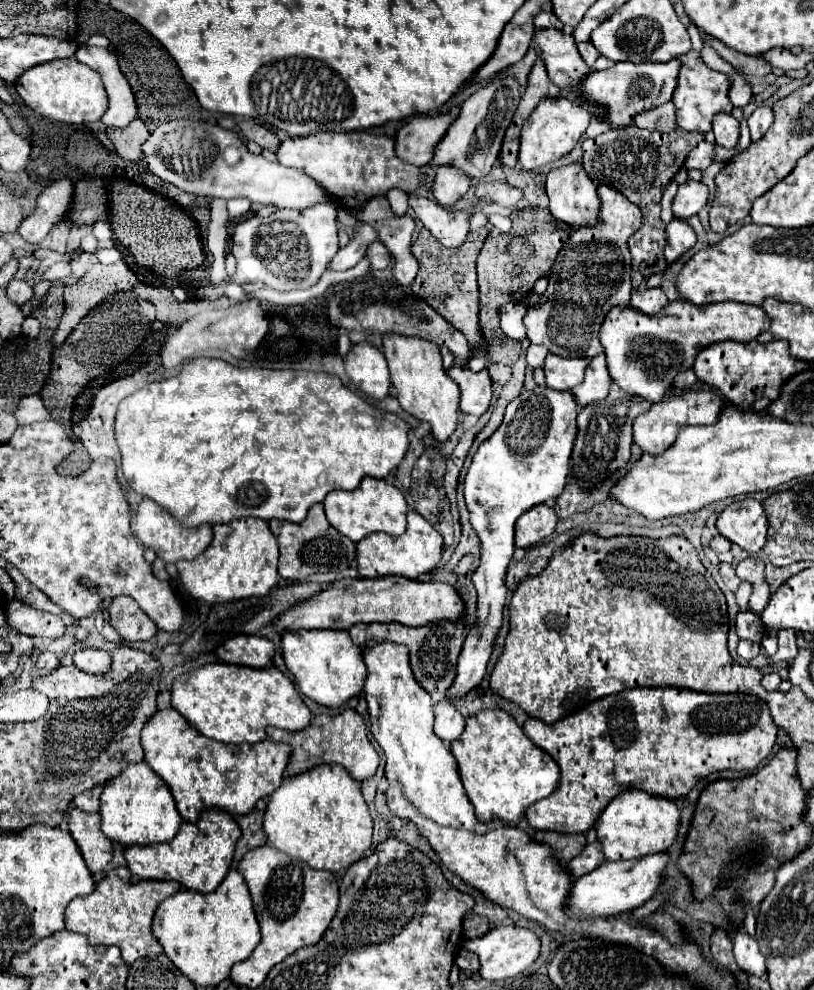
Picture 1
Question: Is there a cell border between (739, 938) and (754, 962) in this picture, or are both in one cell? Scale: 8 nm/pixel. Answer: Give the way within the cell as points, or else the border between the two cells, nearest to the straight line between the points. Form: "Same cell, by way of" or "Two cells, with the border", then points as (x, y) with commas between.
Same cell, by way of (745, 954)

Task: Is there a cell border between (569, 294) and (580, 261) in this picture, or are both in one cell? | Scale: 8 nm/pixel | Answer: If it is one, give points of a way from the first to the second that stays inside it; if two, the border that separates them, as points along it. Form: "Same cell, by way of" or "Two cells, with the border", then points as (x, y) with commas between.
Same cell, by way of (571, 292)

